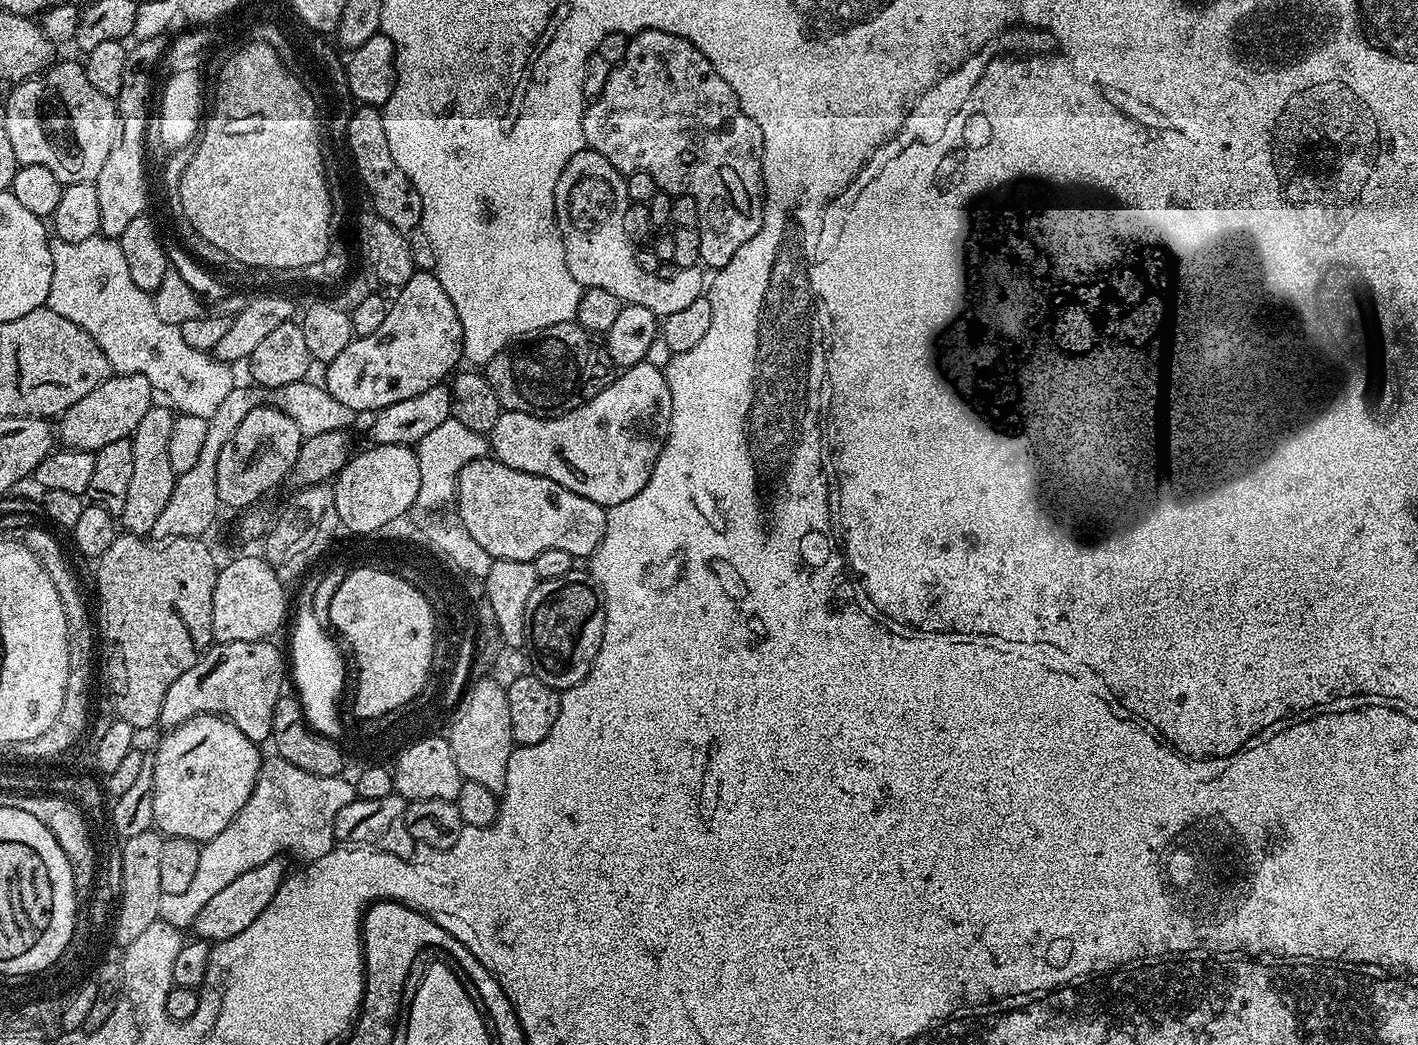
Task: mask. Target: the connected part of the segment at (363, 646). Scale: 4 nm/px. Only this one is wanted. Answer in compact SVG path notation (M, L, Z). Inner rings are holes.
M352 568L345 579L341 580L333 596L326 611L326 620L333 629L336 627L344 635L356 659L356 697L350 701L352 708L363 716L375 715L387 708L396 707L396 704L403 703L412 692L416 692L420 681L424 679L432 644L431 616L427 604L416 595L416 590L412 591L407 584L390 576L378 572L357 572Z

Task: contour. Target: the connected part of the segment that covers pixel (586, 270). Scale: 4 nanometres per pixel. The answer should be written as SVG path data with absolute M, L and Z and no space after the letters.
M591 150L579 152L562 170L556 187L556 221L562 234L566 266L570 266L570 274L574 274L581 289L610 290L625 304L654 310L657 318L674 314L701 299L706 292L703 267L678 268L674 278L663 281L638 266L636 248L626 238L622 226L629 203L625 177L602 154Z

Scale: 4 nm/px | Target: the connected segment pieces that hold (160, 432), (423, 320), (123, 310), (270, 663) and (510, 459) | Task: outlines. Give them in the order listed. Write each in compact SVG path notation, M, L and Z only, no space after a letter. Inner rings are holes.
M153 406L146 410L142 422L138 422L130 437L134 450L134 471L130 477L130 490L126 490L126 506L118 514L118 520L123 531L134 536L147 537L152 533L154 522L158 522L166 502L170 502L170 494L176 485L178 474L170 466L168 453L168 439L176 416L173 409L168 408Z
M417 270L410 282L401 286L396 300L389 303L386 322L382 322L374 334L356 336L338 358L327 361L326 387L338 402L350 406L350 410L375 414L394 402L402 402L402 398L414 398L414 394L422 394L422 390L430 390L430 386L447 381L457 371L456 363L461 363L463 354L464 331L458 310L454 310L454 302L450 302L450 294L442 290L442 282L438 282L435 271Z
M102 235L86 238L86 242L62 242L53 239L51 246L54 278L50 282L47 307L52 308L54 314L62 314L62 318L70 318L74 326L82 326L86 334L94 337L102 354L106 354L113 373L125 376L142 374L157 393L165 392L173 400L171 403L177 409L180 407L179 411L183 415L197 416L207 421L214 414L214 410L218 410L226 394L230 394L230 390L237 387L238 380L232 373L233 365L217 360L207 352L194 350L194 346L186 346L179 327L158 318L152 296L138 290L138 286L134 286L134 278L130 278L130 266L126 266L126 254L122 254L119 239Z
M271 639L255 640L254 642L226 642L225 644L213 643L212 647L200 657L186 674L182 674L170 690L166 690L166 698L162 698L162 710L159 723L165 729L176 727L177 724L186 722L192 716L222 716L225 720L232 721L246 738L257 742L267 741L272 734L272 719L274 706L278 698L285 691L284 676L286 680L286 656L280 653L280 648Z
M647 362L623 369L600 393L582 406L560 416L531 416L521 412L501 411L490 433L490 448L495 459L514 470L538 474L598 502L605 510L634 498L650 482L650 474L664 449L668 427L672 425L672 399L668 379L661 369Z

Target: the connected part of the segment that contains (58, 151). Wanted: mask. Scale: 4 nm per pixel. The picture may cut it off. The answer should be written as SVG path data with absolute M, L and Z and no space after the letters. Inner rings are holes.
M53 63L43 74L21 80L4 104L2 126L10 134L20 165L46 166L60 183L96 181L116 141L116 101L90 86L83 63Z

